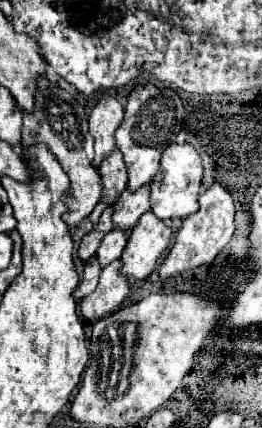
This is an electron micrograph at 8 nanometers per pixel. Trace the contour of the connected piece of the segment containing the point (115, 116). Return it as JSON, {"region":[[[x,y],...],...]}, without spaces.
{"region":[[[103,95],[95,105],[89,117],[89,131],[95,139],[95,167],[99,167],[99,163],[115,149],[115,131],[123,121],[123,113],[121,103],[111,95]]]}

